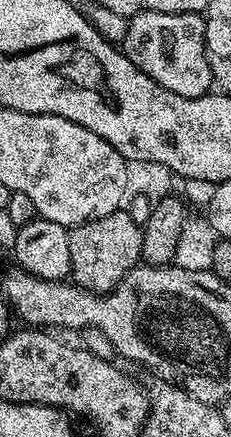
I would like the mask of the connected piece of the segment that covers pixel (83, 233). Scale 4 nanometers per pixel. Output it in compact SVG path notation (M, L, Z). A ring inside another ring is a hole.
M117 210L106 214L106 218L77 224L69 231L71 283L87 292L103 294L113 292L131 268L141 263L144 234L141 225L136 224L128 210Z

